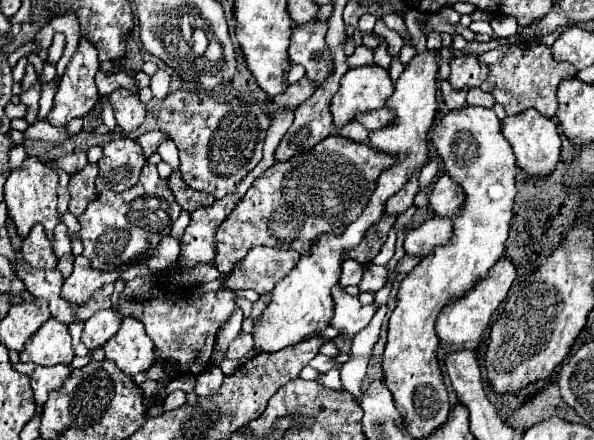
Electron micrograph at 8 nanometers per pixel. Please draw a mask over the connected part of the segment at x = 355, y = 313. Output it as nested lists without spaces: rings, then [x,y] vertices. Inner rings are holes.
[[[336,286],[332,290],[332,298],[336,300],[336,316],[332,318],[332,326],[346,336],[354,336],[362,328],[366,328],[378,310],[378,304],[374,312],[370,304],[368,306],[360,304],[360,300],[356,296],[350,296],[342,286]]]

